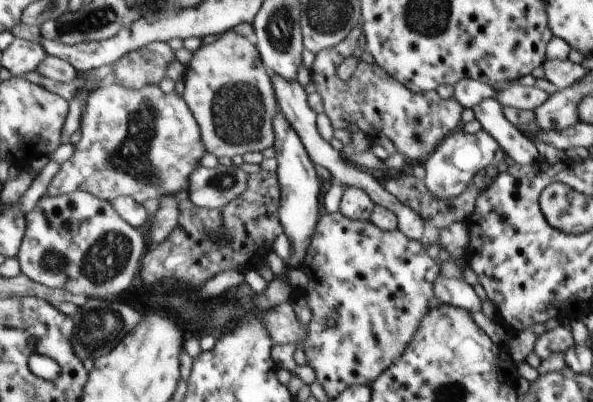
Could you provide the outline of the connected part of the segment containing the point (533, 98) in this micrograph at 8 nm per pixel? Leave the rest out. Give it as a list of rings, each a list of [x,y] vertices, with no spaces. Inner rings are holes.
[[[509,83],[505,89],[496,91],[495,99],[501,107],[534,111],[537,107],[544,106],[547,99],[545,91],[536,86],[525,87],[519,83]]]

